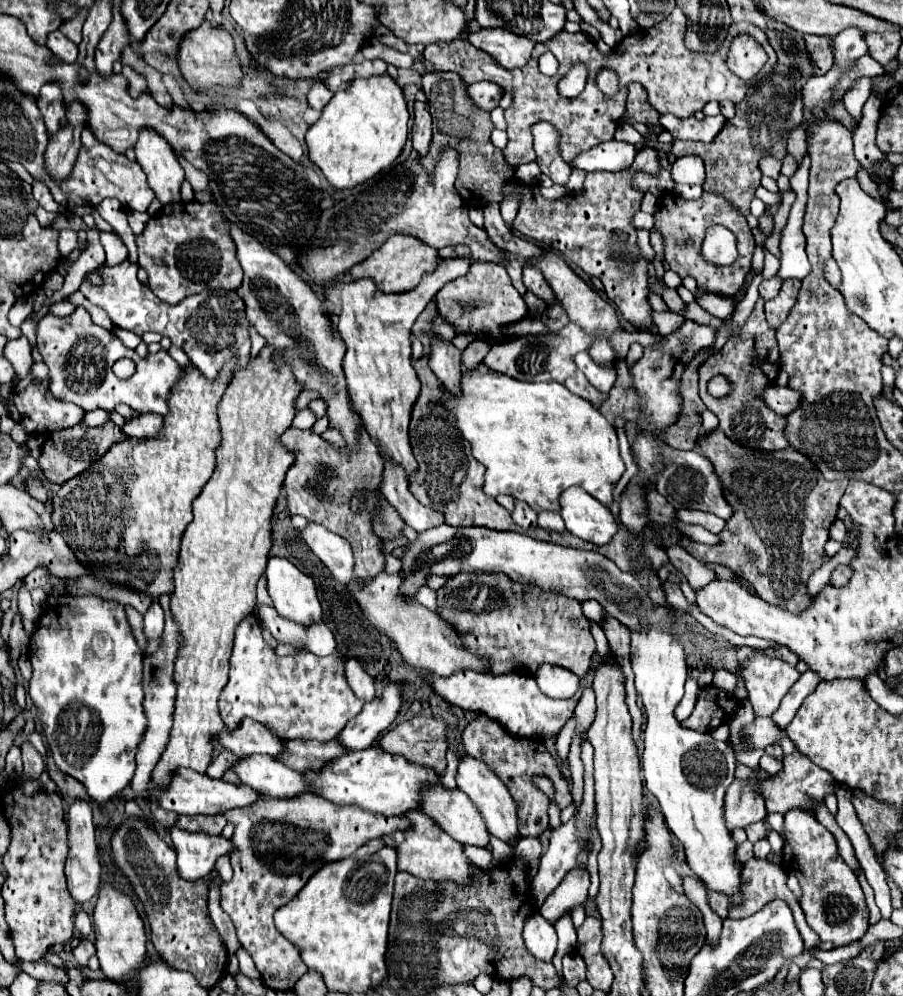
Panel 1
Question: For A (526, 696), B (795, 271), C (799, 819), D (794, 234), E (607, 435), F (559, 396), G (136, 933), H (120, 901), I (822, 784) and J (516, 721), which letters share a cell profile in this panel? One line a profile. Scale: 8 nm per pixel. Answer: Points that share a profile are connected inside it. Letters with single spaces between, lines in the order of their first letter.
A J
B D
C
E F
G H
I

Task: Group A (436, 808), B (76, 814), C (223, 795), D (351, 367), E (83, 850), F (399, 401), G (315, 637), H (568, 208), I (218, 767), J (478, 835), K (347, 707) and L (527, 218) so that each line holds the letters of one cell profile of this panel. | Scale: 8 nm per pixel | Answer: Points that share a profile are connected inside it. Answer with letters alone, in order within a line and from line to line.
A J
B E
C
D F
G
H L
I
K

